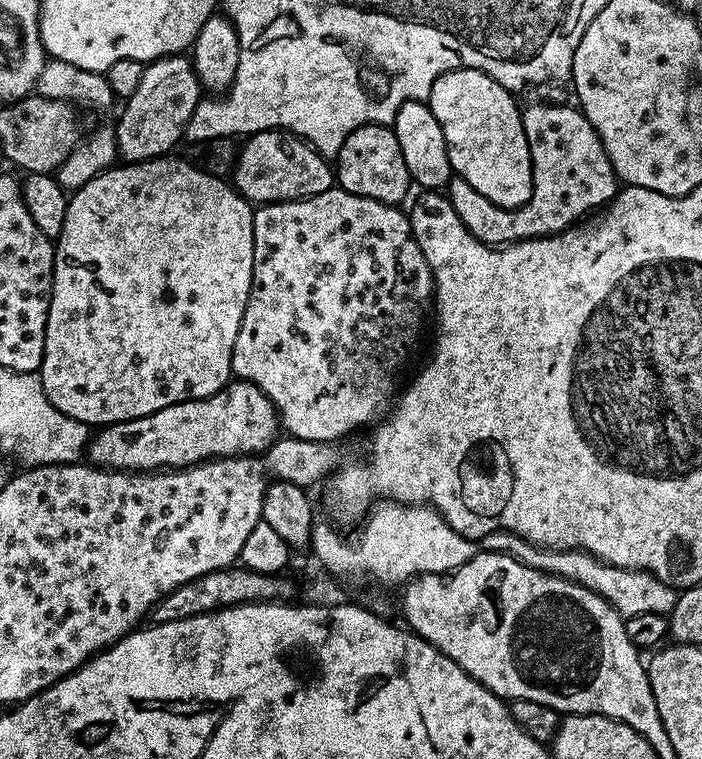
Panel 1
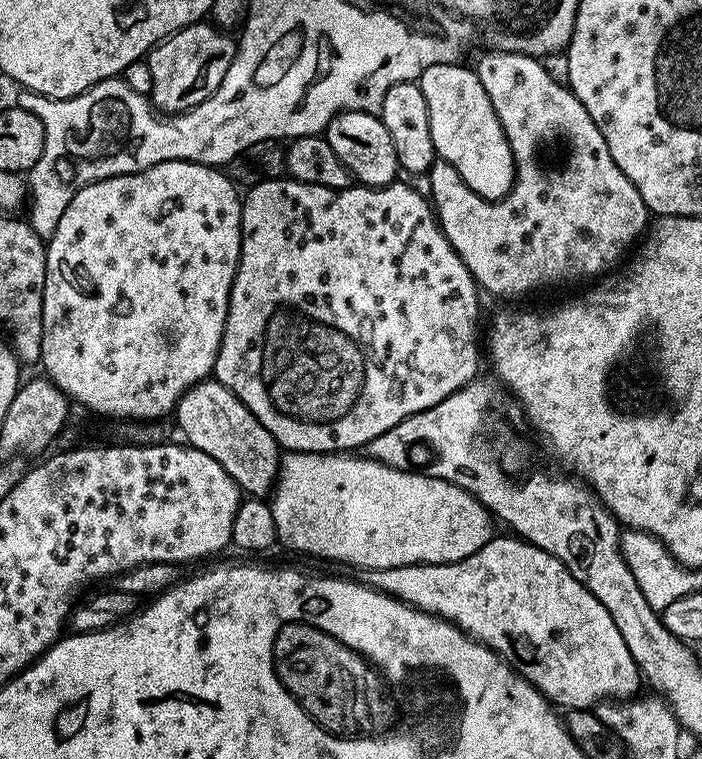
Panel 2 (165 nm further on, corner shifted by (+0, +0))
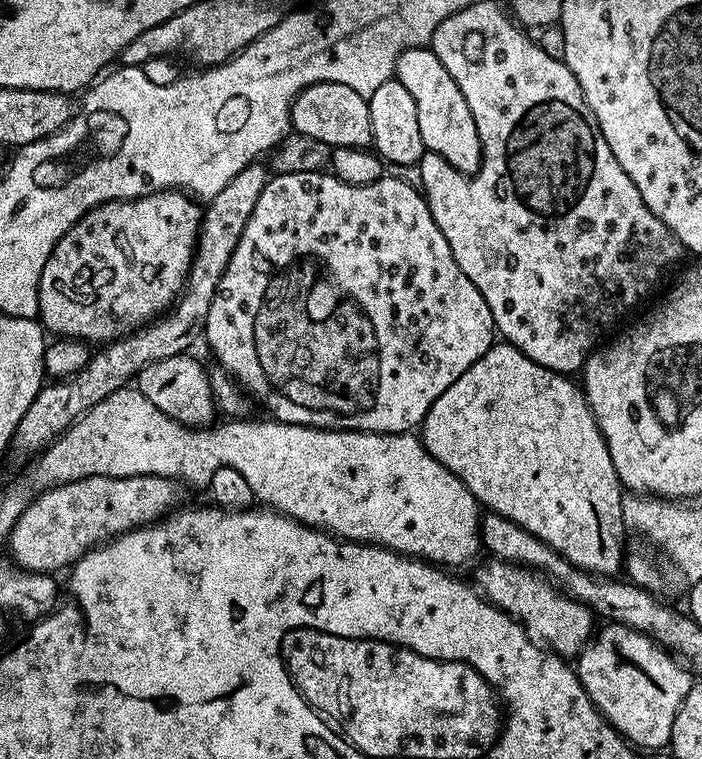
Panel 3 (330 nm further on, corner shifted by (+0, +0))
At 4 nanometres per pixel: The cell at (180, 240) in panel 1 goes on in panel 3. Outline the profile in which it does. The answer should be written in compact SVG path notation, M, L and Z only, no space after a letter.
M152 190L149 191L146 196L138 196L135 200L109 200L106 204L99 204L96 208L92 208L76 223L71 230L57 242L54 246L54 250L50 254L50 258L46 262L46 266L42 270L42 274L40 275L40 315L39 319L42 321L45 329L49 333L54 333L57 337L72 337L76 340L83 340L87 342L95 342L94 340L100 340L99 342L111 342L113 340L121 339L127 336L129 333L136 331L141 326L147 325L149 321L153 318L159 317L161 314L167 313L169 309L173 307L174 301L184 292L186 288L186 281L188 279L188 272L192 269L192 259L194 257L194 253L196 250L196 243L198 241L198 237L200 235L200 224L202 221L202 208L201 205L196 205L197 201L193 199L191 195L185 194L180 190Z

